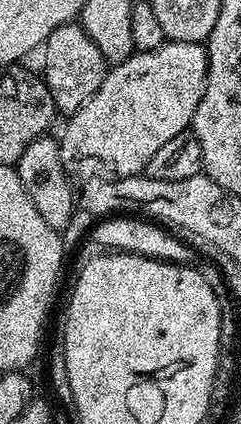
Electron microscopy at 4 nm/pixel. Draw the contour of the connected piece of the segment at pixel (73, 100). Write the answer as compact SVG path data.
M69 24L54 28L42 47L44 54L44 83L50 88L57 111L71 112L82 108L98 88L102 88L102 80L108 74L110 63L98 52L98 44L86 36L86 32L78 24Z

